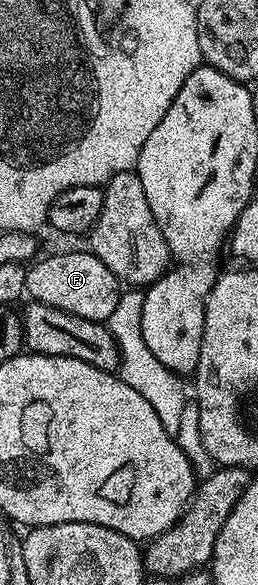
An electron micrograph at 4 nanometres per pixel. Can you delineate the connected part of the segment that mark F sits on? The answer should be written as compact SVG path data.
M83 251L56 252L45 260L37 259L26 274L26 293L37 304L66 310L66 314L78 314L78 318L106 322L114 306L118 306L122 281L92 251Z

